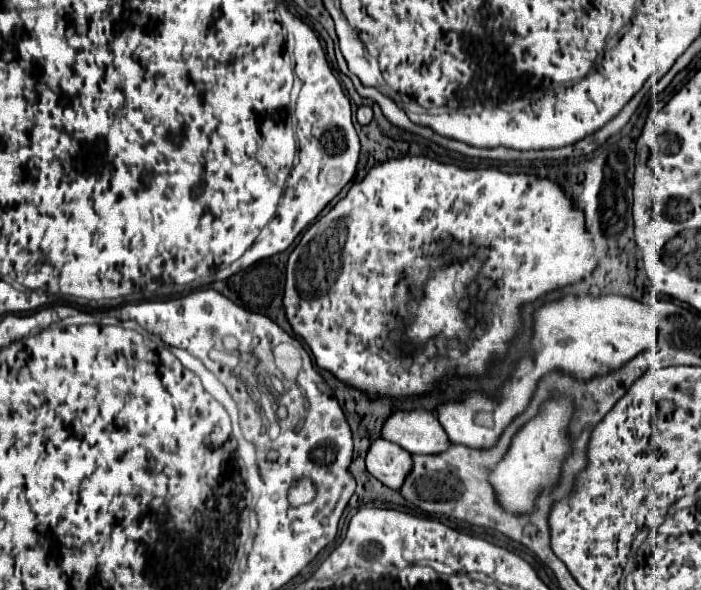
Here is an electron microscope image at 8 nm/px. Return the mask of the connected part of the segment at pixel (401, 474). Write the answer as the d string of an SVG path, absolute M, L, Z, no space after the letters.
M378 439L372 443L366 455L366 467L368 473L386 487L400 489L400 485L404 485L404 477L408 477L412 471L412 455L400 449L396 443Z

